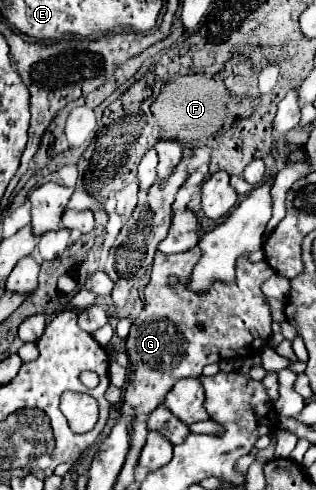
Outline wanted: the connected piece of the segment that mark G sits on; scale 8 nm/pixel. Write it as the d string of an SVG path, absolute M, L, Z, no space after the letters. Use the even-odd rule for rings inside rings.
M199 248L183 254L155 254L151 280L145 288L147 304L133 320L127 336L131 372L121 406L123 416L149 416L159 404L163 404L163 396L167 396L177 380L199 378L207 364L257 354L271 338L273 320L261 284L275 274L273 268L265 260L251 264L247 258L239 258L235 282L213 284L207 294L197 296L185 286L185 282L199 256ZM169 274L177 274L181 282L169 286Z

